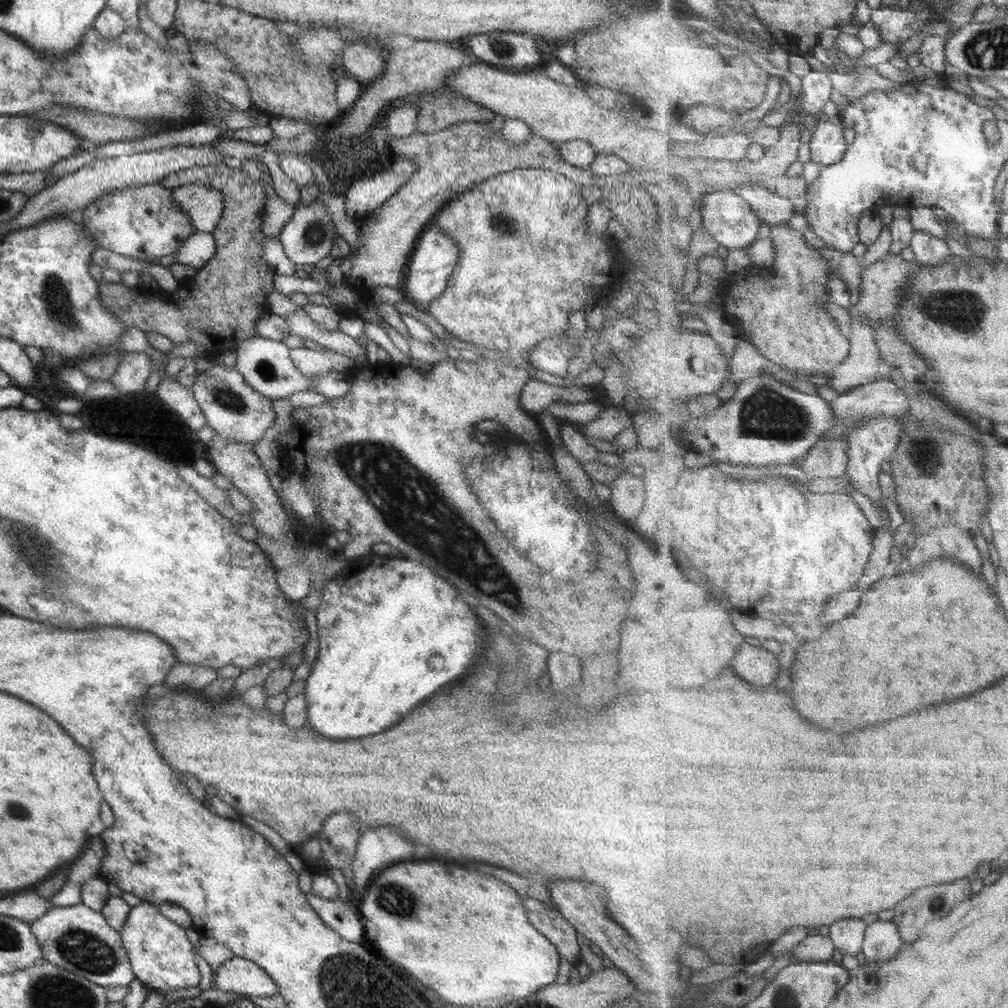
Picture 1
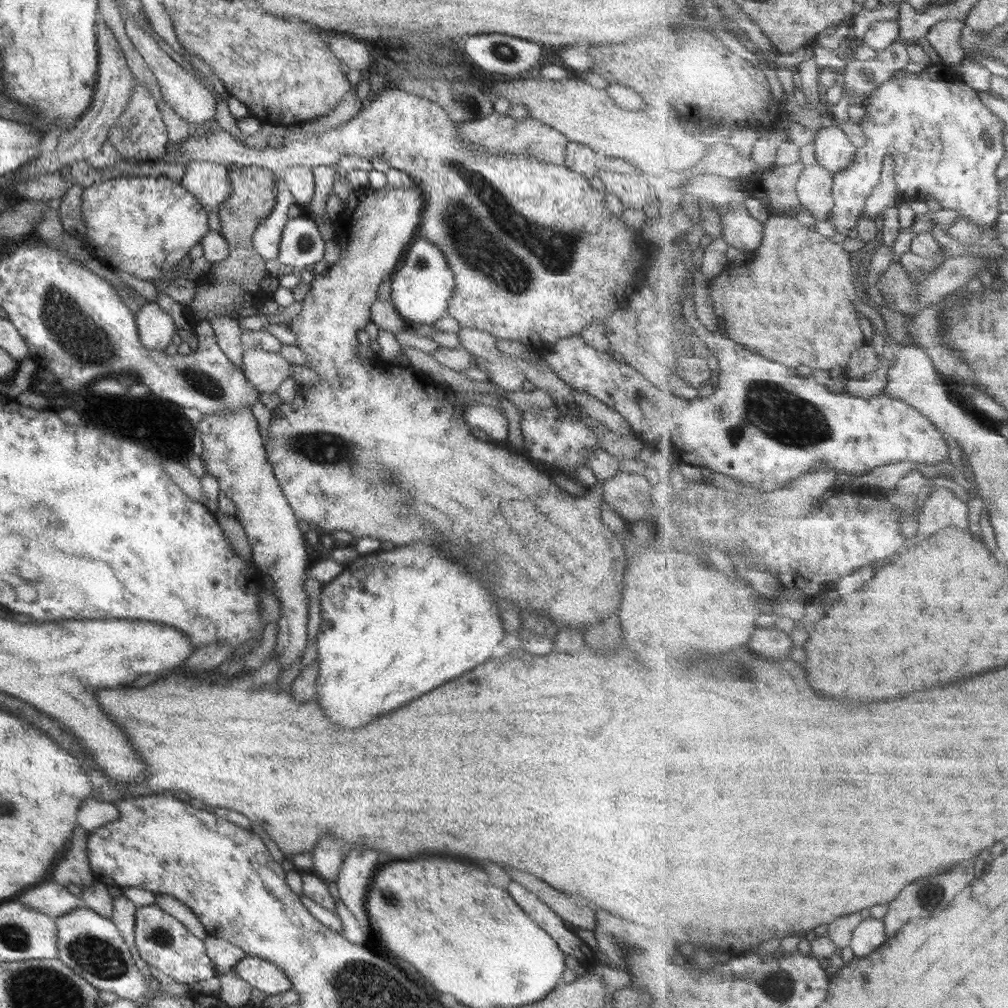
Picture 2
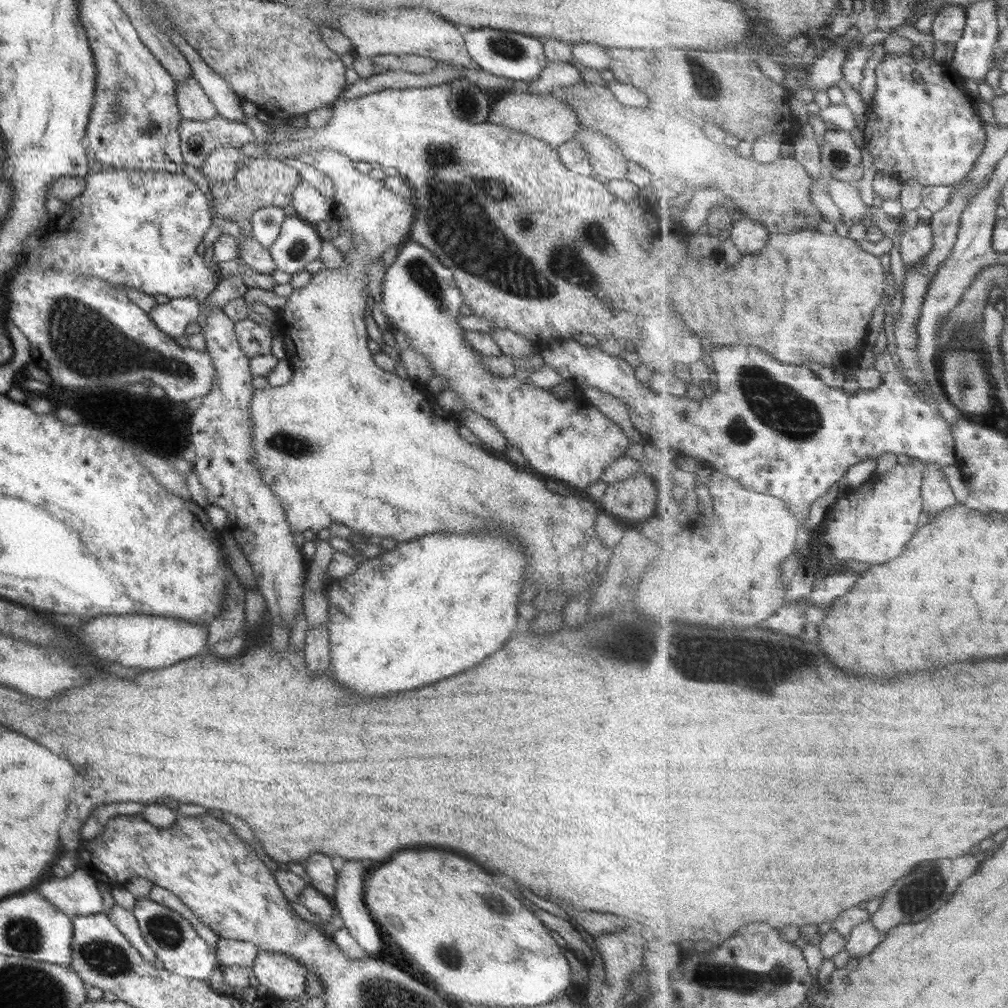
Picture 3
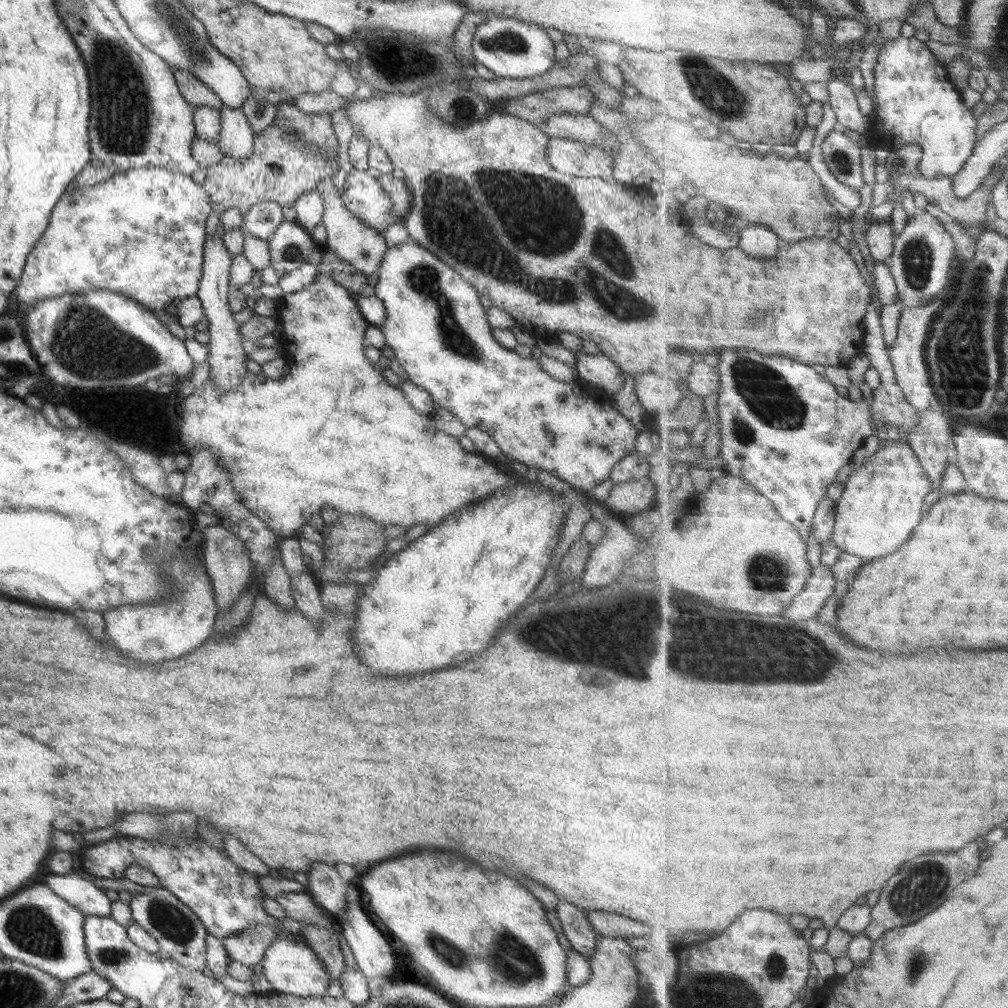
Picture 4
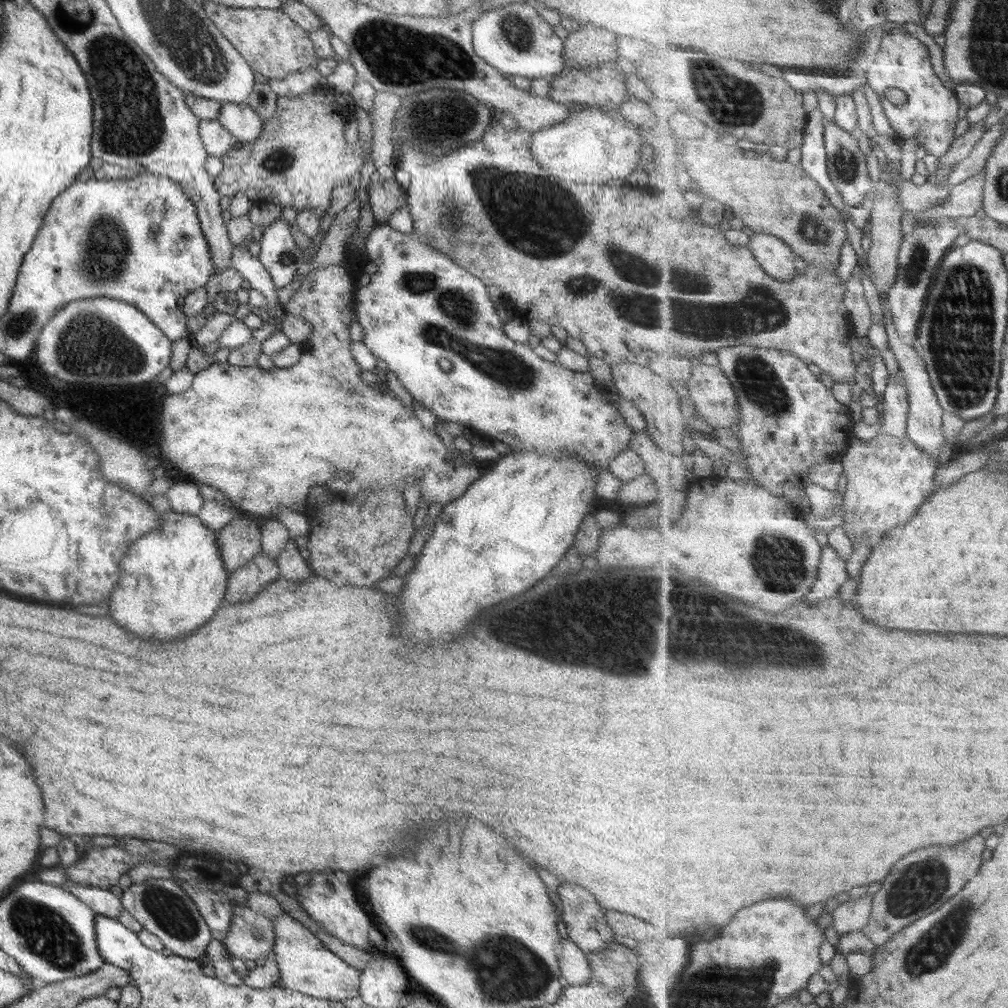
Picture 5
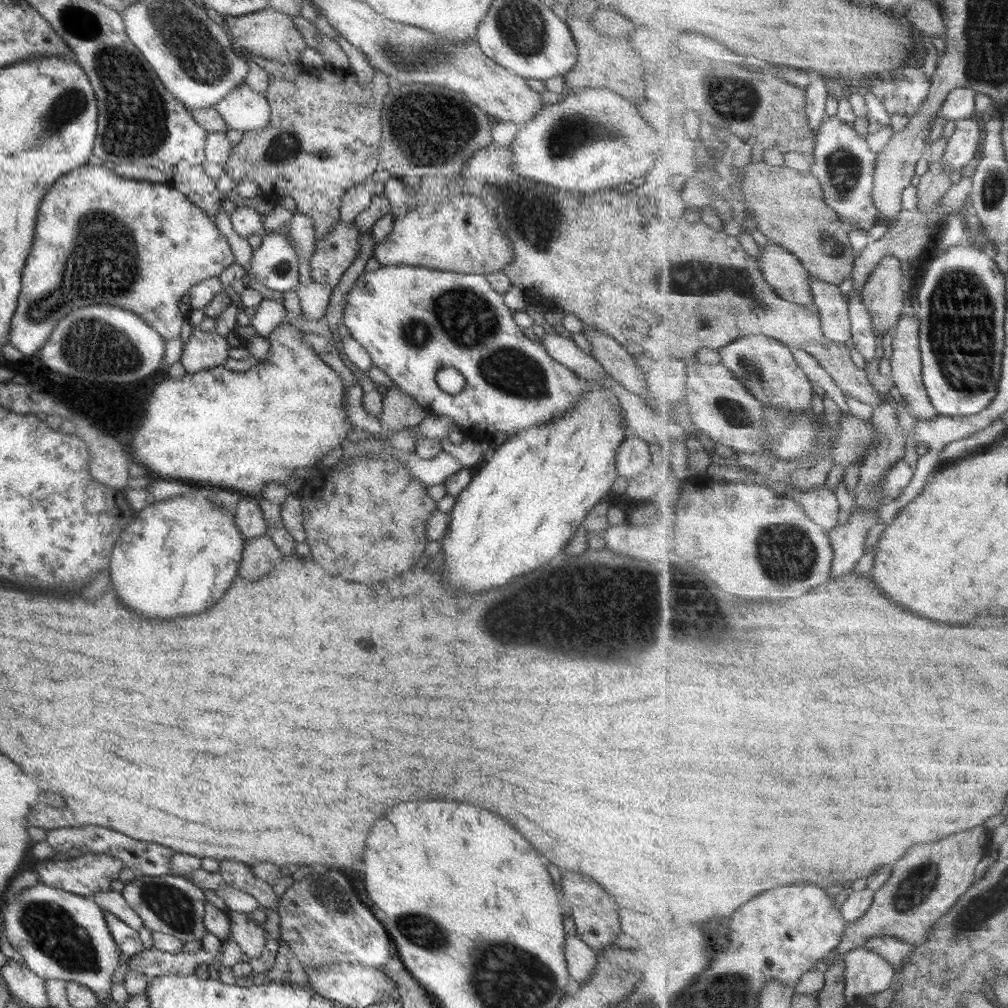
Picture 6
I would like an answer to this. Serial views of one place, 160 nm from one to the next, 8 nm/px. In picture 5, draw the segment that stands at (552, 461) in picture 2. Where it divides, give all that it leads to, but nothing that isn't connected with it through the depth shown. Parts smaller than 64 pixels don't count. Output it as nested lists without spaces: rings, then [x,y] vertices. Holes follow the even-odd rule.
[[[388,223],[375,224],[366,236],[364,244],[364,257],[367,261],[377,264],[376,272],[370,276],[368,285],[356,287],[353,296],[354,321],[363,330],[361,341],[377,358],[387,363],[389,371],[393,372],[397,380],[405,387],[412,396],[412,400],[429,410],[438,420],[446,422],[458,422],[467,429],[472,429],[489,438],[495,438],[510,448],[519,451],[538,452],[539,454],[556,454],[557,450],[566,450],[574,456],[582,459],[582,462],[597,471],[606,470],[608,462],[617,456],[622,450],[628,448],[629,439],[633,431],[625,425],[622,417],[617,413],[613,405],[608,402],[606,389],[598,384],[589,372],[575,372],[567,370],[564,366],[553,365],[543,361],[531,351],[527,343],[513,342],[503,333],[503,322],[495,313],[494,304],[489,300],[487,288],[475,276],[455,265],[449,258],[445,257],[433,247],[430,247],[420,239],[412,235],[401,234],[389,227]]]

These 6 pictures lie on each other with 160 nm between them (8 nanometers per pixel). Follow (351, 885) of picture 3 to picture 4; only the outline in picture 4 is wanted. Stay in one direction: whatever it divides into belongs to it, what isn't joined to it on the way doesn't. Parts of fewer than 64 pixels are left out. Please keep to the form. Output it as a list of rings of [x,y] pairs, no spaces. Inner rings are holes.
[[[347,888],[347,900],[344,910],[344,919],[340,923],[342,936],[349,947],[351,958],[357,968],[363,973],[370,990],[376,989],[385,982],[392,979],[393,976],[393,950],[391,946],[385,942],[385,938],[379,934],[379,930],[371,920],[361,904],[359,904],[359,894],[353,888]]]

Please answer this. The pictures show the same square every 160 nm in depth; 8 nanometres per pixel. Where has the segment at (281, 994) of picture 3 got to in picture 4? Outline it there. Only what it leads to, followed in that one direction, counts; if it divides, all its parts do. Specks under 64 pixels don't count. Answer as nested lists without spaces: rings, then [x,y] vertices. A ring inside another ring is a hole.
[[[286,932],[264,950],[257,972],[262,973],[274,991],[299,997],[318,997],[325,995],[328,974],[323,970],[319,959],[304,943],[300,932]]]

